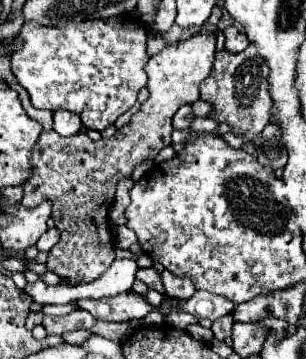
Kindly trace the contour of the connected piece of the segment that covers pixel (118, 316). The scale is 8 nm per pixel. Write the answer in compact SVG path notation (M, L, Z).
M133 291L119 293L115 297L103 297L101 299L79 299L75 301L77 309L89 311L95 319L123 323L131 319L143 319L151 311L159 311L159 307L151 305L143 295L137 295Z

